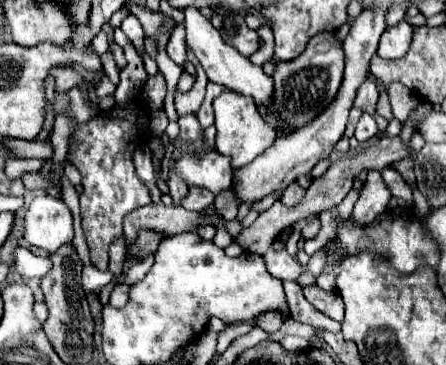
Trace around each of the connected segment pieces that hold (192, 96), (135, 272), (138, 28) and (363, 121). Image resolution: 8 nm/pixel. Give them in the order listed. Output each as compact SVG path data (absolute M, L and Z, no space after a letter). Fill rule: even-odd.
M188 47L187 59L195 66L197 81L194 83L194 86L190 91L180 94L180 92L176 90L174 94L175 109L178 110L180 116L182 116L182 114L194 114L196 108L200 108L205 96L207 83L209 82L204 69Z
M150 252L144 260L140 260L138 264L132 264L132 266L128 268L128 272L126 272L126 282L128 282L128 284L140 282L140 280L150 272L152 266L154 266L154 252Z
M128 16L128 18L122 22L122 26L120 26L120 28L122 28L122 32L130 38L130 42L132 42L136 48L142 48L146 34L144 34L142 24L138 22L138 18L136 18L136 16Z
M364 114L364 116L358 120L358 124L356 124L356 134L354 134L356 140L358 140L358 142L364 142L364 140L376 136L376 134L378 134L376 120L374 120L370 114Z

